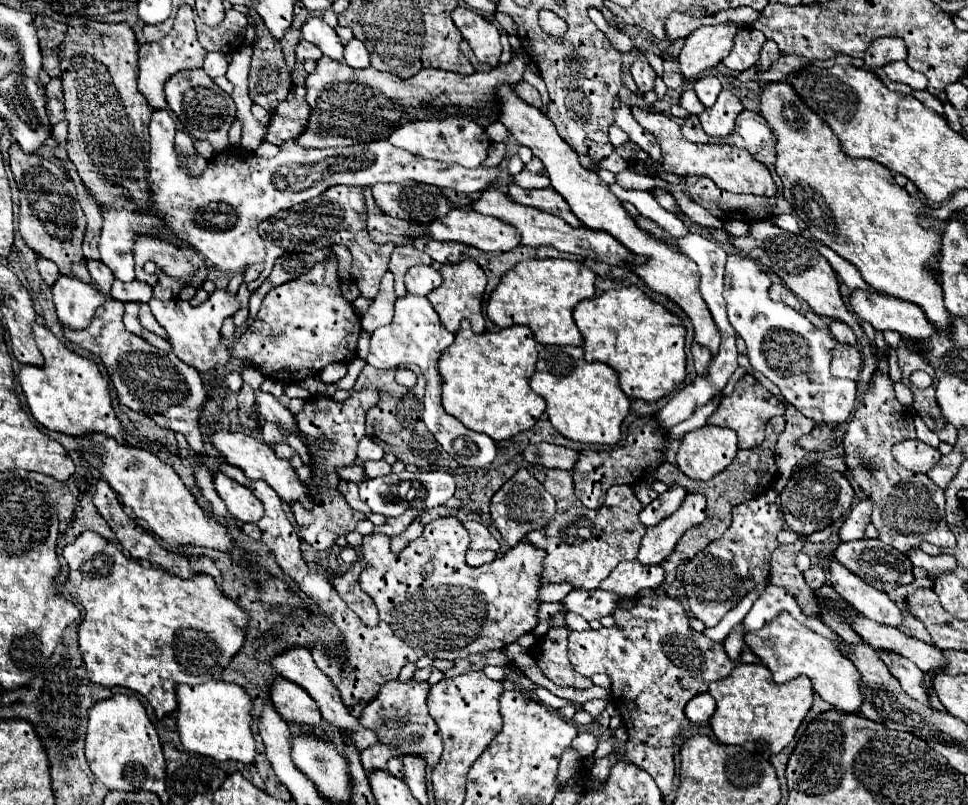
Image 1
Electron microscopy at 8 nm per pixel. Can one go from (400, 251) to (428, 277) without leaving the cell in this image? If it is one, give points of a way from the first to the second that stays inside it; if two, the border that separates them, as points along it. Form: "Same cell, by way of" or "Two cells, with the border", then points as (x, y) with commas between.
Two cells, with the border (402, 285), (404, 283), (405, 274), (407, 274), (409, 268), (412, 268), (416, 265), (435, 265)

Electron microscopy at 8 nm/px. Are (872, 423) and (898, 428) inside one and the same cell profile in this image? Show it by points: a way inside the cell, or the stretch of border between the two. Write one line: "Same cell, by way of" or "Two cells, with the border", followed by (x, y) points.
Same cell, by way of (877, 416)

